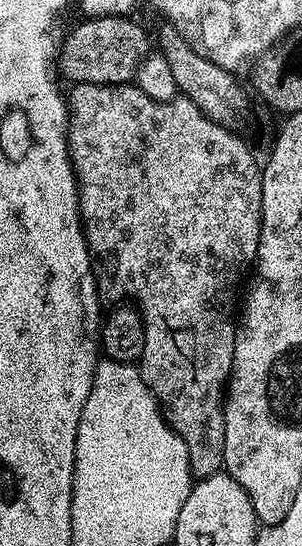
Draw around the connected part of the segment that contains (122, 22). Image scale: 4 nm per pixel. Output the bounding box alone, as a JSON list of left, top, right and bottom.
[57,16,151,85]

